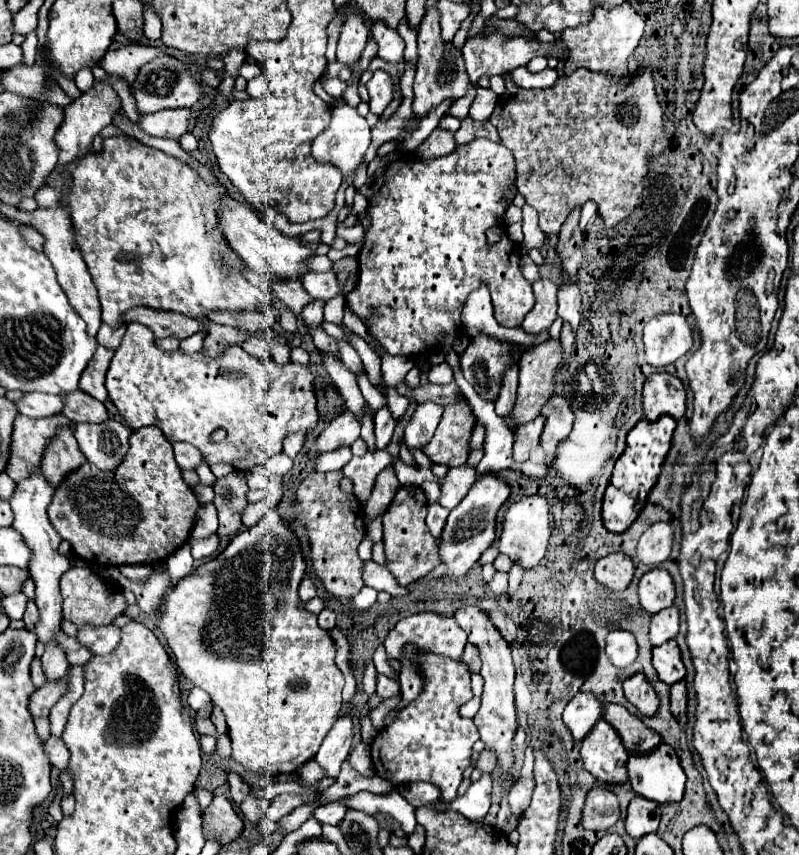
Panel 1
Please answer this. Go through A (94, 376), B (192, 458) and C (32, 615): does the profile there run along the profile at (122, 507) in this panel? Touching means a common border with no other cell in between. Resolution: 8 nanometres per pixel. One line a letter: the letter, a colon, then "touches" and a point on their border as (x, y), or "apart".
A: apart
B: touches (174, 458)
C: apart

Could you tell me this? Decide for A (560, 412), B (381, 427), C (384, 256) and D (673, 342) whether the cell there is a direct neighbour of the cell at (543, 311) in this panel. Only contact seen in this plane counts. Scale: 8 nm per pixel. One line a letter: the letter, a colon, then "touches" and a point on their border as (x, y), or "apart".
A: apart
B: apart
C: touches (532, 306)
D: apart

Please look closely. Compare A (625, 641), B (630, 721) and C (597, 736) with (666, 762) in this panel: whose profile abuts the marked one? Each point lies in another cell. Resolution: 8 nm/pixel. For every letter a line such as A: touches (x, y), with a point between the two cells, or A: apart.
A: apart
B: touches (647, 751)
C: touches (626, 767)

